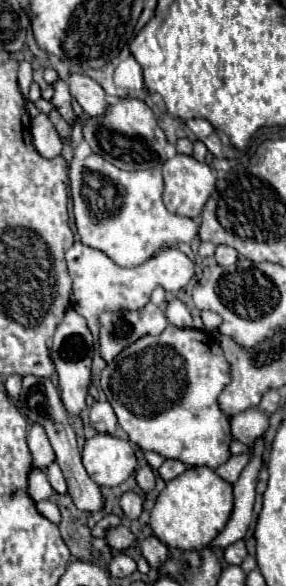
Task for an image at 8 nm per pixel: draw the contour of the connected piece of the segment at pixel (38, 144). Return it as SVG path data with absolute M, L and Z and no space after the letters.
M40 113L40 115L32 117L30 130L34 147L36 147L36 151L42 157L52 159L52 157L60 155L60 151L62 151L62 139L60 139L56 127L52 125L52 121L48 119L48 115Z

